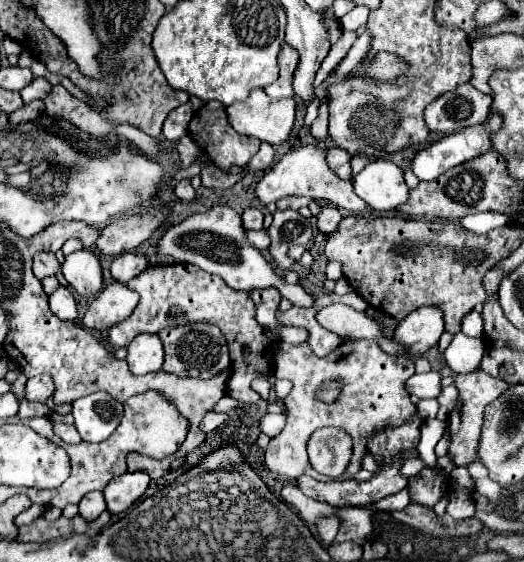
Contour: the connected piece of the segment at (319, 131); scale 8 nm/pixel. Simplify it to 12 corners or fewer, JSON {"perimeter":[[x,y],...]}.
{"perimeter":[[327,99],[319,107],[319,117],[311,127],[313,135],[321,145],[327,137]]}

